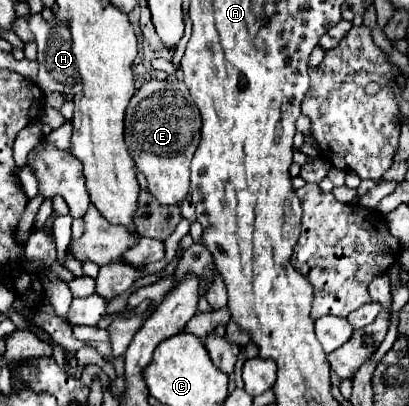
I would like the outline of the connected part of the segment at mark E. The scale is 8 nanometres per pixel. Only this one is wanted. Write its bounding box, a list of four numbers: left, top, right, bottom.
[125,79,201,205]

